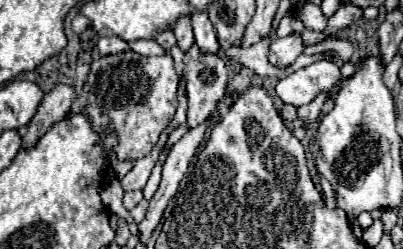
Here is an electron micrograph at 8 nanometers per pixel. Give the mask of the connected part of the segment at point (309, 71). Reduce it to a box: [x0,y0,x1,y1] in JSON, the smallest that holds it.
[276,60,340,106]

